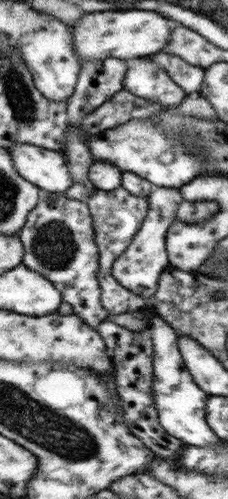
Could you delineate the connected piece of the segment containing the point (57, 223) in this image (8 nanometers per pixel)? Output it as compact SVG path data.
M40 195L38 202L28 213L24 226L16 232L24 245L21 263L51 282L61 294L61 301L69 304L73 314L80 317L86 326L95 330L102 322L111 320L117 326L138 333L142 331L143 310L110 316L100 302L96 278L99 254L91 222L92 217L85 201L65 196L55 196L53 200L49 200L47 196Z

